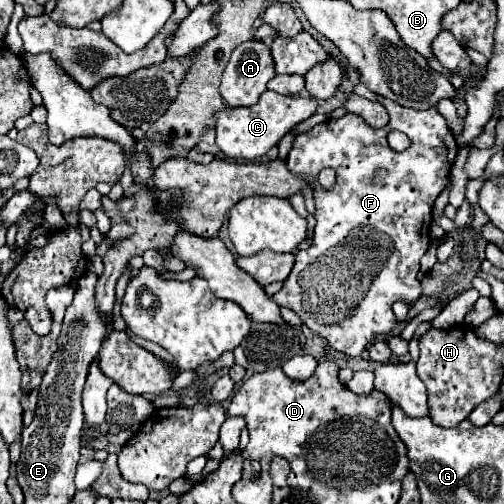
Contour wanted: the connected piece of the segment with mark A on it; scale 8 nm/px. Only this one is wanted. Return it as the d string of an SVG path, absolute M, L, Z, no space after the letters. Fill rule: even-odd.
M256 39L246 41L232 51L230 63L226 65L224 75L222 75L220 95L228 107L250 107L266 91L266 83L274 75L276 75L276 71L274 71L274 61L272 61L270 49L262 41L256 41Z

